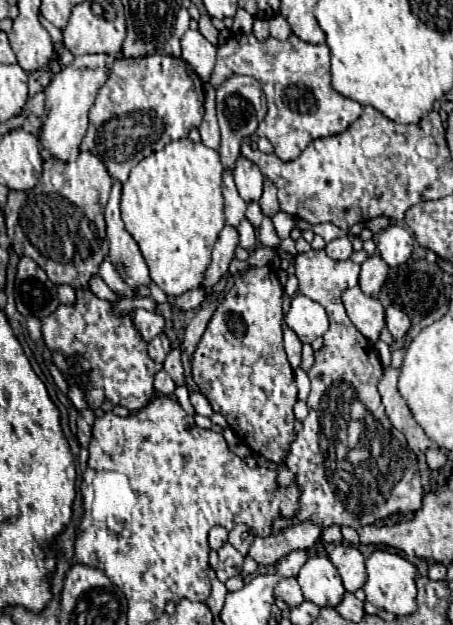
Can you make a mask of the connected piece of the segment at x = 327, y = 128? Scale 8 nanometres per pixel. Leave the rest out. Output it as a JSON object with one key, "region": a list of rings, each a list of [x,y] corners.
{"region":[[[252,34],[232,36],[218,46],[216,66],[208,84],[220,88],[220,84],[234,74],[254,76],[262,84],[268,100],[268,114],[256,134],[272,142],[274,154],[282,162],[296,160],[316,138],[344,132],[362,114],[362,106],[358,102],[344,98],[332,88],[330,48],[326,44],[310,44],[294,34],[290,34],[288,40],[276,40],[270,36],[264,42],[256,40]]]}

